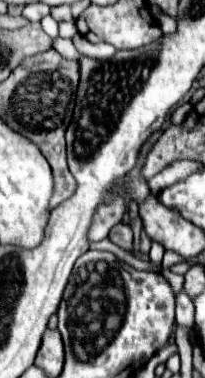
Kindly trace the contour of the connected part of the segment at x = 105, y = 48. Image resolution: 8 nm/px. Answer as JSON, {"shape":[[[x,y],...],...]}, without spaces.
{"shape":[[[74,35],[74,45],[76,49],[86,55],[86,57],[92,57],[92,59],[110,59],[110,55],[114,55],[116,47],[110,45],[110,43],[90,43],[86,37],[82,35]]]}

